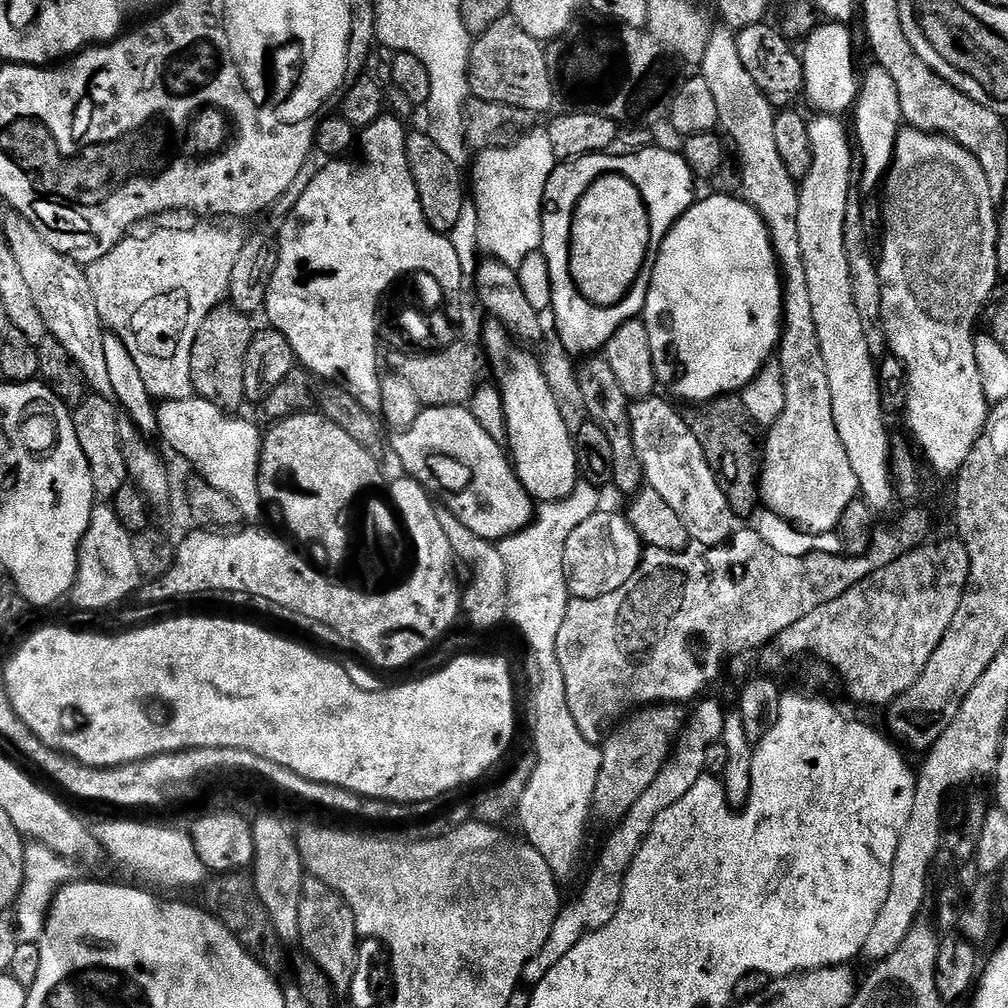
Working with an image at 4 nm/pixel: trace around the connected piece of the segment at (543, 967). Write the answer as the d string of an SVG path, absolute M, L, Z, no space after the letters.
M701 699L695 705L696 709L691 709L686 720L686 727L677 737L675 747L661 772L646 790L642 790L642 798L630 806L630 810L615 825L616 828L608 836L608 841L604 844L604 849L600 852L600 857L596 860L596 865L592 868L592 873L588 876L588 881L584 884L584 889L577 894L576 900L572 900L563 905L550 930L550 938L546 938L546 946L526 962L523 983L534 986L582 942L582 938L591 932L602 930L606 922L614 919L614 914L618 914L620 903L622 902L622 890L624 889L624 879L628 873L628 868L634 862L634 858L641 851L642 842L652 834L654 822L658 822L658 814L662 810L670 810L674 802L682 802L690 790L694 790L694 782L705 775L704 763L706 762L706 750L710 746L721 743L724 734L725 709L720 709L720 704L716 700Z

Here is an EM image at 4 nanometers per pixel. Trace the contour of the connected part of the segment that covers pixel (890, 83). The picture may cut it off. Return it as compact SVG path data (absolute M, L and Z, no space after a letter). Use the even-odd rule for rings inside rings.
M874 64L871 67L865 76L863 73L861 77L856 102L852 108L855 120L852 132L859 161L860 158L862 160L862 174L860 176L859 173L858 184L859 187L861 184L866 192L875 191L887 175L904 120L894 78L890 77L890 74L887 74L880 65ZM875 187L876 189L874 189Z

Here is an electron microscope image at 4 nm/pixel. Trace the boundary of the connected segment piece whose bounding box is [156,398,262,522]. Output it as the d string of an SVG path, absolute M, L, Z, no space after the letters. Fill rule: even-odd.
M193 398L166 400L157 407L156 426L161 436L182 459L197 468L199 475L210 486L218 486L222 494L230 494L238 506L241 517L256 522L260 516L260 445L261 429L256 429L240 414L229 414L214 406L214 402Z

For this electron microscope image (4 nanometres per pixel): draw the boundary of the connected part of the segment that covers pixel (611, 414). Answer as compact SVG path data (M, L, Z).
M593 354L583 361L584 364L576 372L576 384L580 387L580 396L584 399L584 408L588 411L587 419L593 424L602 426L606 438L614 446L614 474L612 484L620 492L635 494L640 491L645 483L643 462L639 460L638 450L635 449L634 435L631 433L630 398L622 385L610 362L603 355Z

